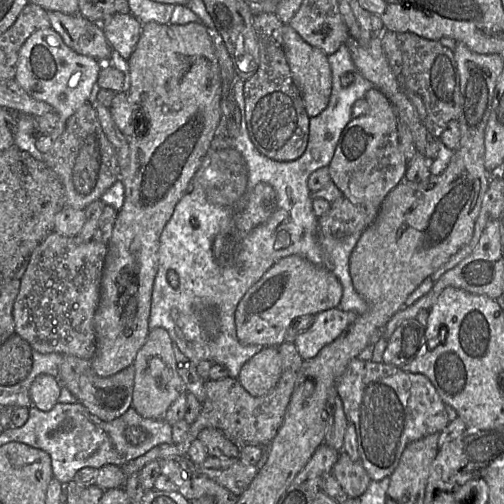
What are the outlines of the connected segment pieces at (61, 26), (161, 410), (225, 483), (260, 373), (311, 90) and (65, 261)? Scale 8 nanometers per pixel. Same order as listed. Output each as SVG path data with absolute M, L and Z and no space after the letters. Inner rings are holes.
M48 12L51 27L64 44L76 53L96 59L101 64L112 63L115 57L101 24L89 21L79 14Z
M166 329L150 330L144 345L138 351L132 364L135 368L132 407L143 418L163 419L170 405L182 392L186 392L177 371L172 344Z
M208 457L196 468L237 498L246 491L259 471L256 465L245 465L240 459L227 457Z
M264 347L241 368L238 381L252 396L269 393L282 373L282 360L277 347Z
M288 24L282 27L281 38L294 83L301 93L306 112L310 118L317 116L328 106L332 89L332 74L327 55L321 49L305 42Z
M56 232L49 234L31 253L28 258L28 267L20 280L19 293L13 306L13 319L15 325L15 334L25 339L33 350L42 353L58 353L60 355L72 355L85 360L91 360L96 351L96 337L94 331L94 317L100 298L100 285L104 267L104 260L107 254L108 245L105 243L90 240L82 242L75 237L62 236Z

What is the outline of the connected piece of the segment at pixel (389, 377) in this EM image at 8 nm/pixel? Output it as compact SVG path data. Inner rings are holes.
M354 358L335 387L347 419L355 427L360 461L372 481L391 476L410 442L441 433L450 423L445 403L423 374Z

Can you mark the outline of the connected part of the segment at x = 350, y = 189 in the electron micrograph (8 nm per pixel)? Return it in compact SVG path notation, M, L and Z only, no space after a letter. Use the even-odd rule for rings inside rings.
M375 87L366 92L364 99L369 106L368 112L352 118L346 125L328 170L331 180L353 204L381 206L386 196L405 180L407 161L399 141L397 114L391 102Z

